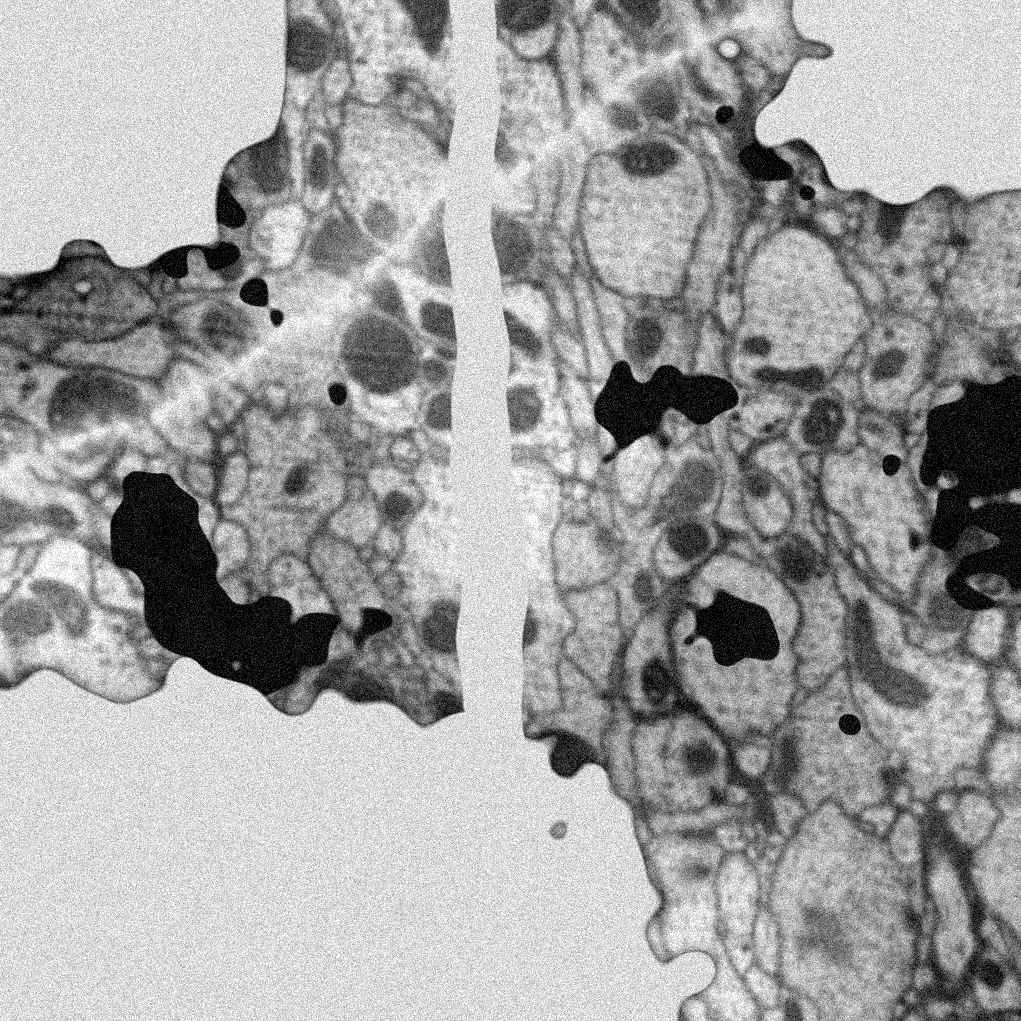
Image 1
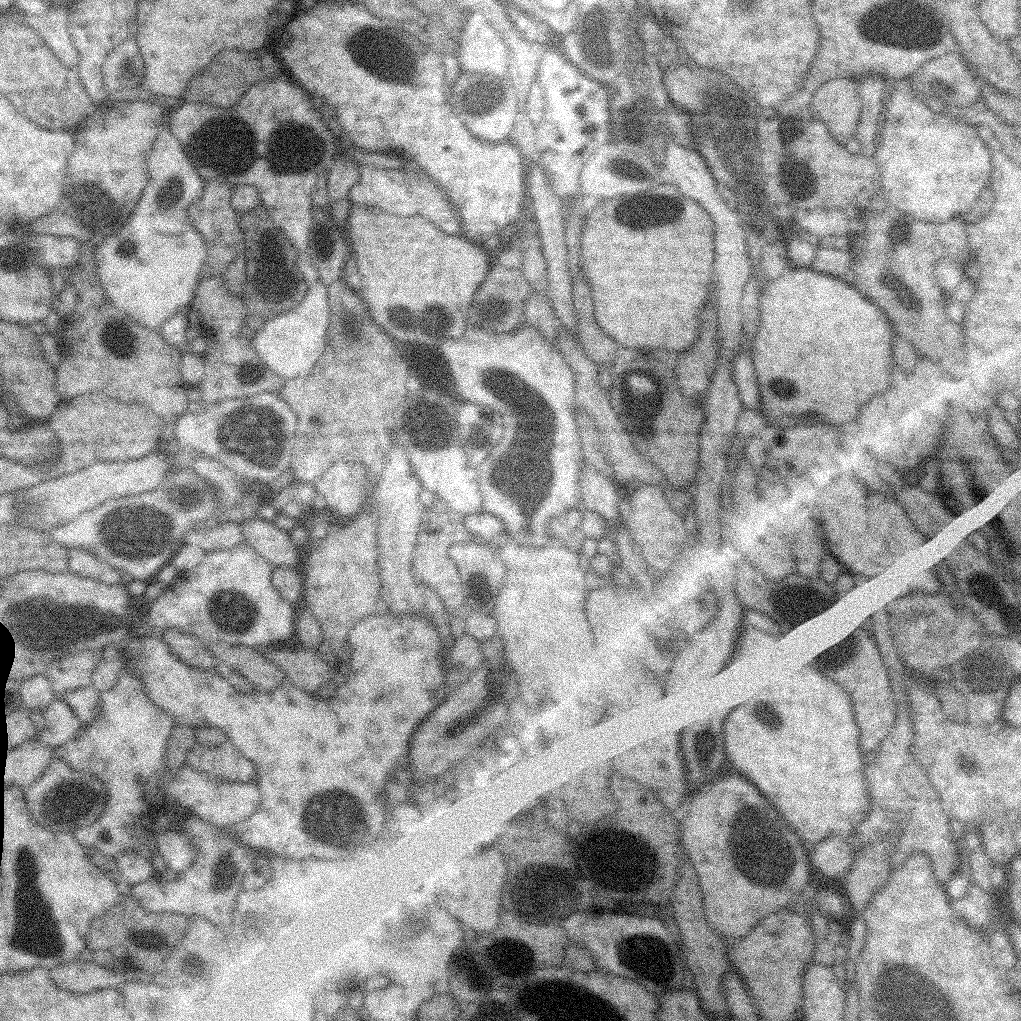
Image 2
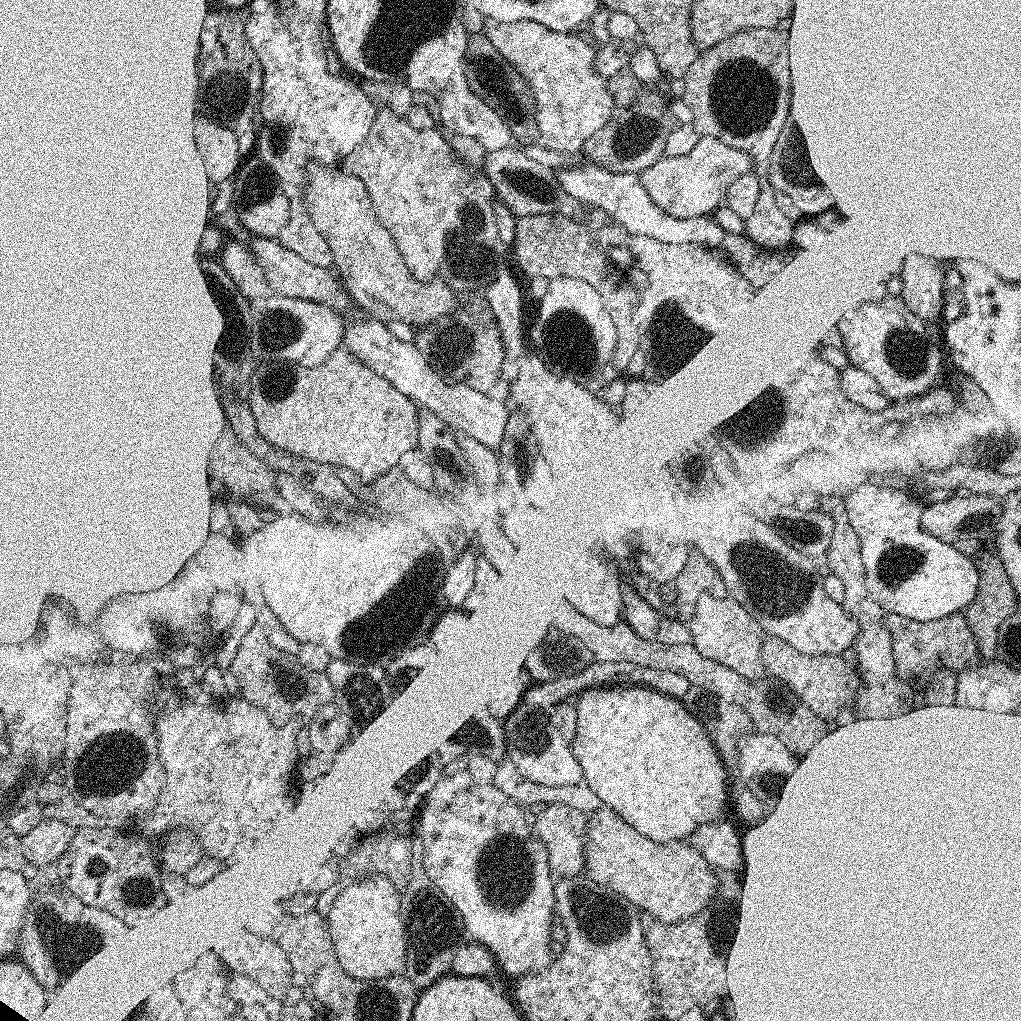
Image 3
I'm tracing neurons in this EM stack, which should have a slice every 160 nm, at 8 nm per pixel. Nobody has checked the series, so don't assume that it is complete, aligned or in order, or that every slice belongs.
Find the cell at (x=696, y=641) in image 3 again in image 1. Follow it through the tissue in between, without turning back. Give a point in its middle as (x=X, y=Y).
(x=596, y=640)

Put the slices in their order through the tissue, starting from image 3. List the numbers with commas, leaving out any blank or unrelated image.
3, 1, 2

